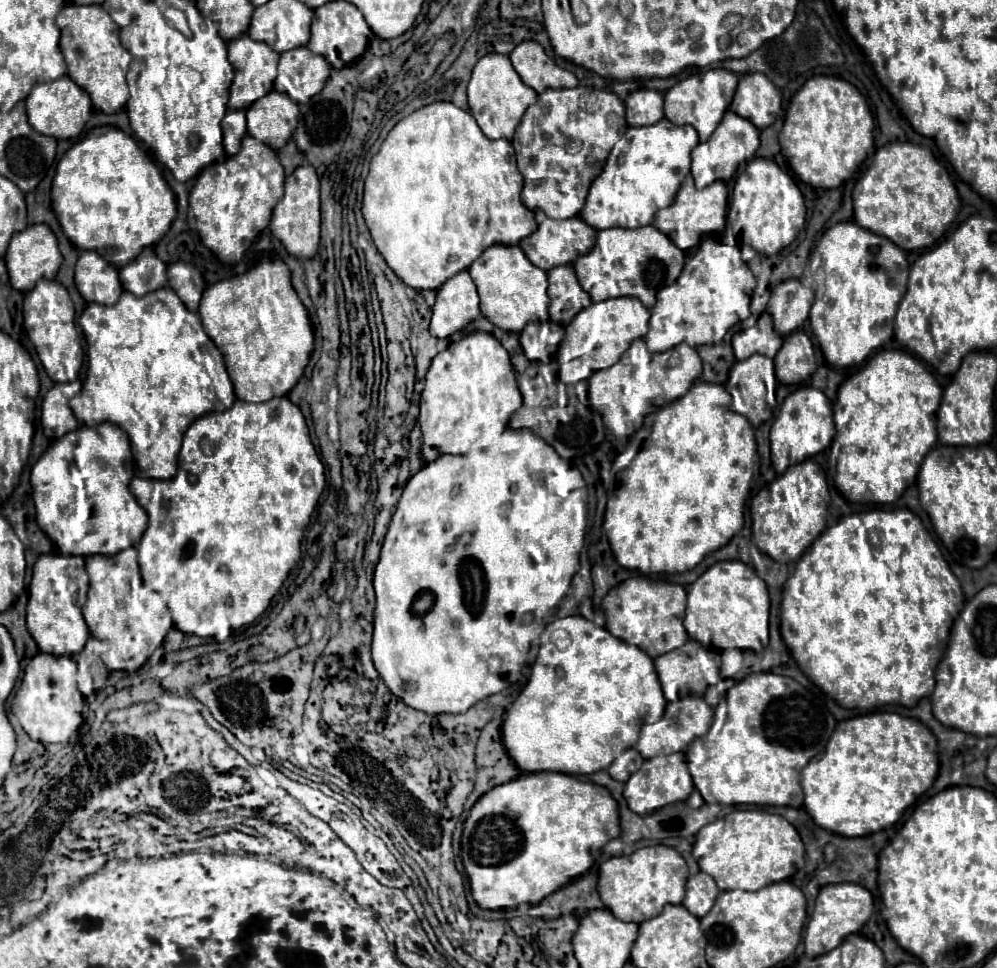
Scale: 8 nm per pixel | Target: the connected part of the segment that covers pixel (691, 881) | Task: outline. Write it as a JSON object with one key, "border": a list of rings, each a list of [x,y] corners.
{"border":[[[698,872],[696,876],[690,876],[688,878],[688,882],[686,882],[686,896],[684,896],[684,902],[682,904],[694,916],[702,918],[712,908],[718,892],[720,890],[718,890],[716,882],[708,874]]]}

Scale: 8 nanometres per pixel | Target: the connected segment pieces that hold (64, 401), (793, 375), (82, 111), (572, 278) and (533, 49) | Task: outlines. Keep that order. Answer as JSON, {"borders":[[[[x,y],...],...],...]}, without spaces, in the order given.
{"borders":[[[[64,382],[64,384],[54,384],[54,388],[44,396],[42,428],[50,440],[62,438],[64,434],[78,428],[78,420],[74,418],[68,406],[70,398],[78,392],[80,392],[80,382]]],[[[798,330],[784,338],[782,348],[774,358],[776,378],[782,384],[804,384],[816,372],[813,344],[810,338]]],[[[62,76],[54,82],[44,82],[36,84],[26,98],[26,112],[28,112],[28,122],[32,128],[44,136],[52,136],[56,140],[68,140],[68,138],[78,138],[84,124],[88,122],[92,114],[92,102],[90,96],[78,88],[68,76]]],[[[570,264],[548,270],[548,296],[550,318],[562,326],[570,324],[582,308],[592,304],[590,296],[580,288],[576,272]]],[[[526,40],[514,48],[510,54],[510,62],[514,70],[520,74],[524,84],[534,88],[538,94],[546,88],[574,88],[578,80],[572,72],[558,68],[544,52],[544,48],[534,42]]]]}

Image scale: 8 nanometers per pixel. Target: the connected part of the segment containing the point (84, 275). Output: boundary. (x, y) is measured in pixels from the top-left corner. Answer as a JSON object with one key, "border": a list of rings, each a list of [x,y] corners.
{"border":[[[80,252],[76,262],[76,288],[86,302],[116,304],[122,294],[118,270],[102,260],[98,252]]]}

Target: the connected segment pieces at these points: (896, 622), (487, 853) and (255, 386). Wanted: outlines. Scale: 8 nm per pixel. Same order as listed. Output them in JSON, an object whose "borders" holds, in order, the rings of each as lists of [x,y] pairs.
{"borders":[[[[898,508],[898,510],[872,510],[872,512],[862,512],[862,514],[850,514],[842,518],[838,524],[826,528],[822,536],[804,552],[804,556],[798,560],[794,574],[786,580],[784,584],[784,598],[780,606],[780,634],[784,644],[788,646],[790,654],[798,662],[800,670],[818,686],[822,688],[830,698],[834,698],[840,706],[844,708],[858,708],[858,710],[874,710],[884,704],[902,704],[902,706],[916,706],[918,698],[926,698],[934,692],[934,674],[936,666],[946,656],[948,650],[948,640],[950,640],[950,628],[954,618],[960,614],[964,606],[964,594],[960,588],[958,578],[952,574],[950,566],[942,558],[942,552],[938,550],[934,538],[924,526],[922,521],[914,512],[908,508]]],[[[560,772],[522,774],[518,780],[510,780],[486,792],[464,822],[462,862],[470,876],[472,898],[480,908],[488,910],[538,904],[570,880],[582,876],[582,872],[594,864],[594,852],[618,836],[618,804],[606,788]]],[[[264,256],[248,272],[208,286],[202,294],[198,314],[202,318],[206,334],[214,340],[214,344],[226,360],[226,368],[234,384],[236,398],[244,402],[266,402],[276,396],[286,396],[304,374],[304,368],[314,350],[314,334],[308,310],[304,308],[292,286],[290,270],[278,256]]]]}

